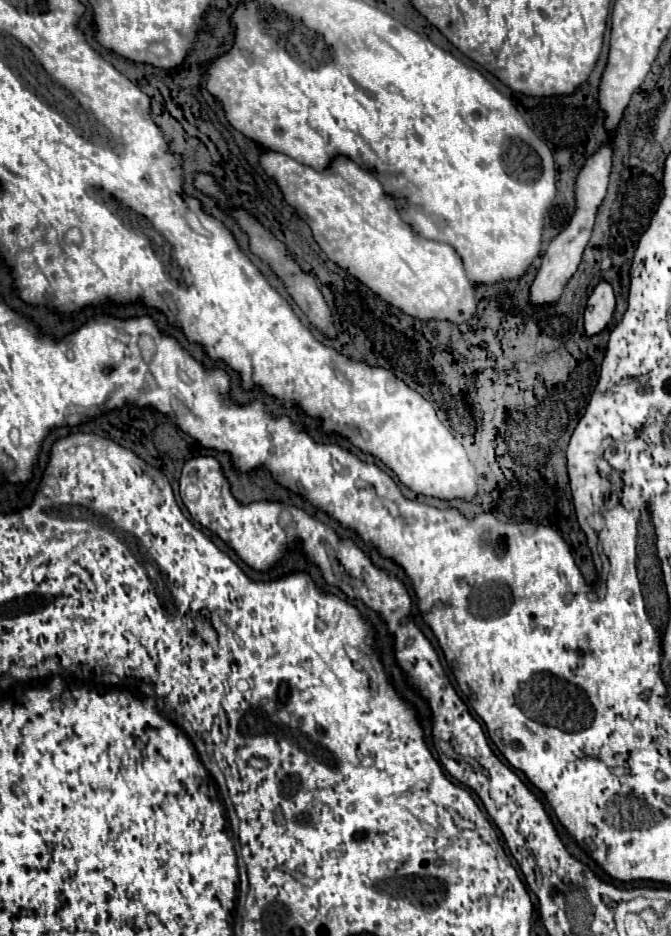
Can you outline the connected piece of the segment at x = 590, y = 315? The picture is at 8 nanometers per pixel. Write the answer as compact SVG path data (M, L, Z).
M600 282L588 298L586 312L584 312L584 326L588 336L600 334L612 320L616 310L616 298L612 286L608 282Z

